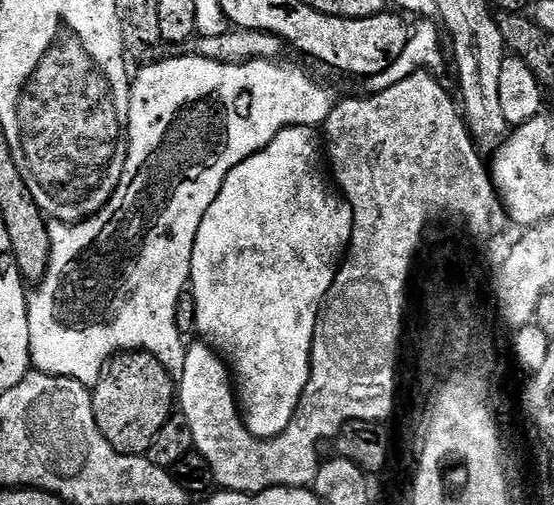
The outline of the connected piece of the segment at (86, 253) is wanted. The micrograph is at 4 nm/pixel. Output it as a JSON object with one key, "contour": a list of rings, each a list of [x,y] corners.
{"contour":[[[163,59],[160,63],[151,63],[139,72],[134,72],[131,81],[131,125],[127,144],[127,160],[125,173],[121,173],[121,181],[109,197],[109,201],[95,215],[82,219],[80,223],[50,224],[51,252],[49,253],[49,269],[42,283],[30,292],[27,300],[27,316],[29,317],[29,349],[31,350],[31,367],[43,371],[47,375],[60,375],[76,379],[88,385],[99,382],[108,363],[116,355],[124,351],[148,351],[172,376],[178,377],[185,369],[185,357],[188,344],[179,336],[179,327],[175,324],[175,314],[179,311],[179,298],[185,295],[191,281],[191,262],[193,261],[193,245],[197,241],[197,229],[201,229],[201,221],[213,205],[217,193],[221,193],[221,185],[225,185],[225,177],[237,165],[241,165],[250,155],[256,155],[262,147],[267,147],[281,133],[284,127],[318,128],[327,118],[333,106],[333,98],[319,83],[314,83],[299,67],[282,67],[284,64],[269,59],[254,59],[248,63],[222,63],[212,59]]]}

